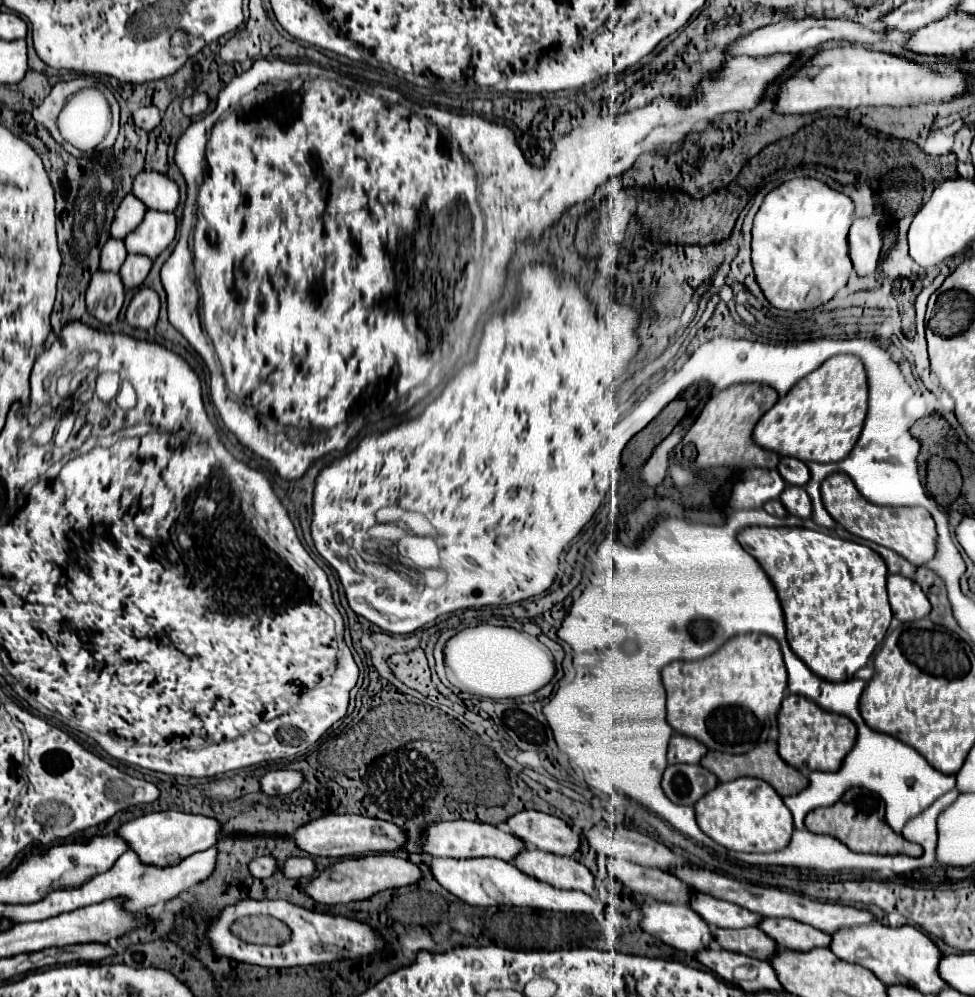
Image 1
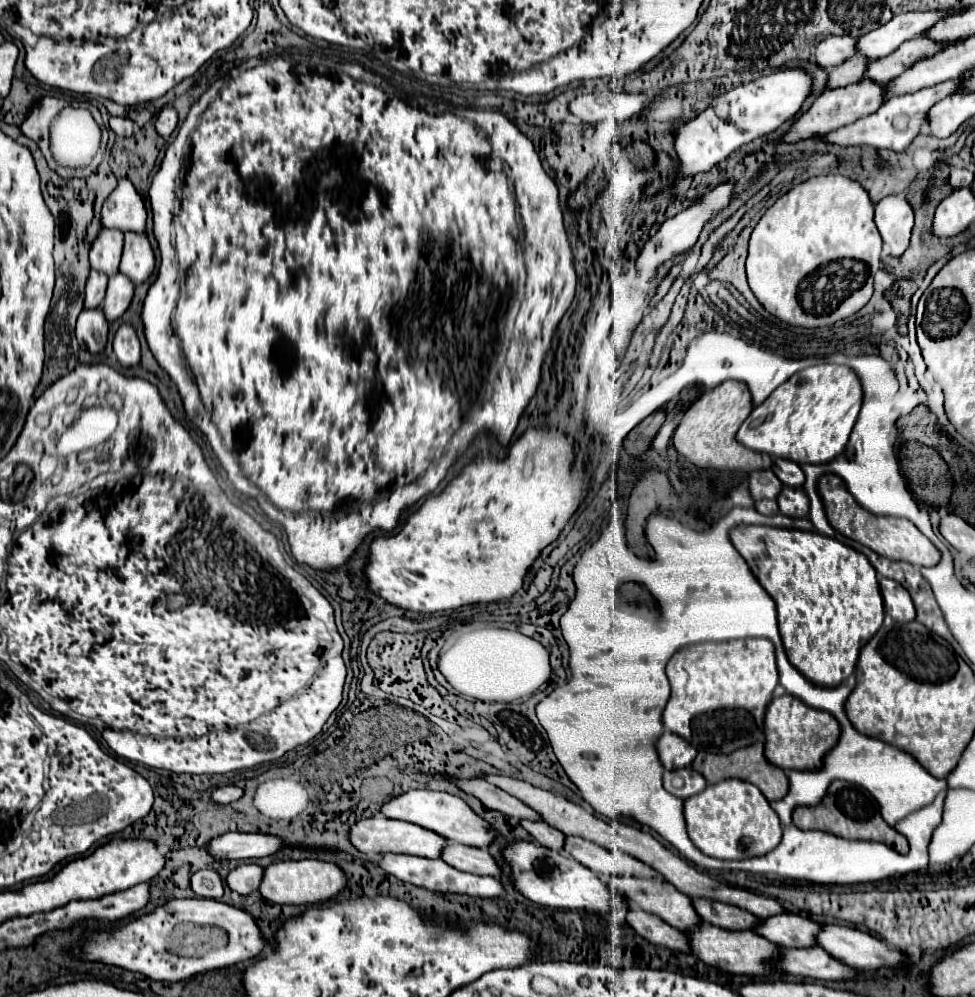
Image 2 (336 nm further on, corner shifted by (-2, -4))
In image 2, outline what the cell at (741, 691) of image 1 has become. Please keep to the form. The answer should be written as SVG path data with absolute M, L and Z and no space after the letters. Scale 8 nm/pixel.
M746 638L730 642L692 644L678 650L669 659L665 673L672 686L670 700L664 708L664 728L686 738L696 750L714 754L730 754L738 746L764 742L764 714L772 700L772 690L778 684L774 646L766 638Z

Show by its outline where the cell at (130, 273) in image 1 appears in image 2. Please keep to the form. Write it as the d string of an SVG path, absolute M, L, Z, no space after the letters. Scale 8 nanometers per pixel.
M124 274L110 276L106 298L102 302L102 312L106 314L106 320L108 322L118 320L130 306L132 296L134 296L134 284Z

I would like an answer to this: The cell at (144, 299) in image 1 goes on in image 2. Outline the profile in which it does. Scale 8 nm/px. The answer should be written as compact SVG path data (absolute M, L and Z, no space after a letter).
M122 324L112 342L114 354L124 368L132 368L140 362L140 342L130 324Z

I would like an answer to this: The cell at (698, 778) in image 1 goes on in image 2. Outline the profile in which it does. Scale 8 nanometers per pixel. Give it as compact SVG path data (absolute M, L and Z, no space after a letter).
M682 768L682 770L666 770L664 772L664 788L686 800L698 792L702 792L706 788L706 780L702 778L700 772L692 770L692 768Z

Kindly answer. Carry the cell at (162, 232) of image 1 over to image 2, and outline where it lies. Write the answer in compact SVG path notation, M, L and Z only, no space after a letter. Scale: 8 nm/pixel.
M126 232L120 272L126 274L130 280L134 280L134 284L138 286L154 272L154 266L156 266L156 258L146 234Z

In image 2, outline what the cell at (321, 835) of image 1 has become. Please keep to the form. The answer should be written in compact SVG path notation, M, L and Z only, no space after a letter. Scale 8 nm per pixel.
M226 832L206 842L204 848L210 850L210 854L214 854L218 860L246 860L274 854L278 848L282 848L282 840L268 834Z

